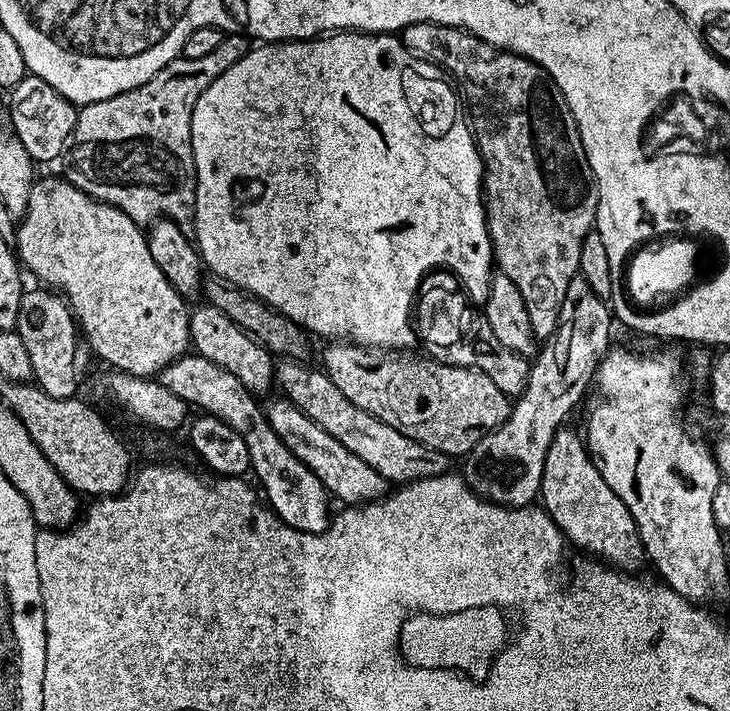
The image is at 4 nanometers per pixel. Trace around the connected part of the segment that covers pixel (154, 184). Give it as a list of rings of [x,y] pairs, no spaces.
[[[228,34],[210,54],[203,58],[186,58],[181,55],[171,60],[154,78],[134,90],[119,92],[114,98],[85,104],[76,113],[76,125],[68,142],[62,175],[78,190],[90,194],[103,204],[122,210],[135,224],[151,225],[153,222],[170,219],[177,222],[191,221],[196,211],[196,167],[192,153],[192,115],[198,98],[234,62],[238,62],[250,50],[250,40],[244,34]]]

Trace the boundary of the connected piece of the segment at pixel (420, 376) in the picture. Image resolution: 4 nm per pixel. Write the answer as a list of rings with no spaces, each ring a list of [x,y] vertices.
[[[332,342],[324,352],[322,371],[366,414],[374,414],[382,422],[394,426],[406,438],[422,442],[449,458],[464,458],[490,430],[500,428],[513,408],[513,401],[490,378],[478,368],[463,368],[457,364],[446,364],[443,360],[424,356],[407,356],[404,352],[383,352],[380,346],[361,346],[351,342]]]

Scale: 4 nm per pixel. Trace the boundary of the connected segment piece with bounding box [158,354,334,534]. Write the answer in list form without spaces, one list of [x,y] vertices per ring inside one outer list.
[[[185,354],[166,365],[158,374],[158,379],[162,386],[166,386],[166,390],[178,394],[178,398],[182,398],[193,409],[200,408],[196,410],[220,419],[246,442],[247,453],[250,454],[251,475],[256,475],[255,483],[262,489],[267,507],[275,512],[278,519],[294,530],[310,534],[318,534],[328,529],[334,515],[334,508],[328,505],[329,492],[314,471],[303,465],[286,448],[285,442],[282,442],[270,426],[261,402],[259,404],[256,401],[259,399],[250,390],[246,390],[246,386],[242,386],[242,382],[238,382],[238,378],[230,374],[230,370],[222,370],[222,366],[210,362],[210,358]]]

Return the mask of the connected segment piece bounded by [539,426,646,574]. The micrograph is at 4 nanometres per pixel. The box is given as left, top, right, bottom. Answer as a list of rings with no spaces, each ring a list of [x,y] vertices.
[[[561,426],[550,442],[548,453],[546,454],[545,468],[542,470],[541,488],[539,499],[542,507],[548,513],[549,520],[556,523],[557,529],[563,532],[569,545],[577,544],[578,547],[592,558],[599,558],[603,563],[625,573],[632,574],[646,564],[644,546],[640,541],[638,526],[626,510],[626,502],[606,486],[602,474],[596,469],[596,461],[588,451],[585,437],[580,436],[569,426]]]

